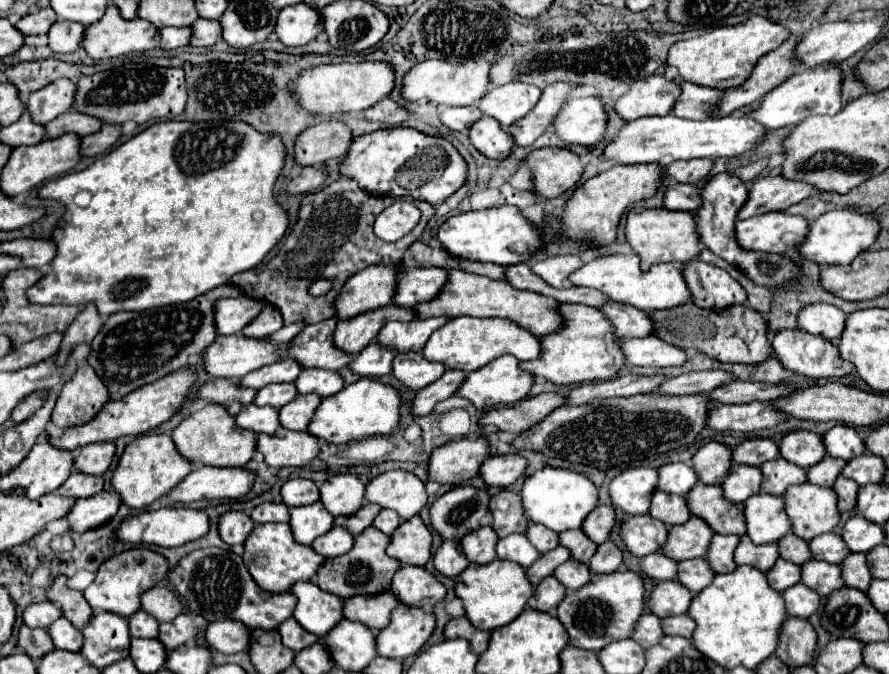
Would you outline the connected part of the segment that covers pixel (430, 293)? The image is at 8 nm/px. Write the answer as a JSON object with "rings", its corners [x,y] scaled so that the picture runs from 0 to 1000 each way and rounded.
{"rings":[[[453,396],[442,450],[453,455],[469,455],[471,450],[487,447],[498,432],[503,417],[505,402],[498,396]]]}

